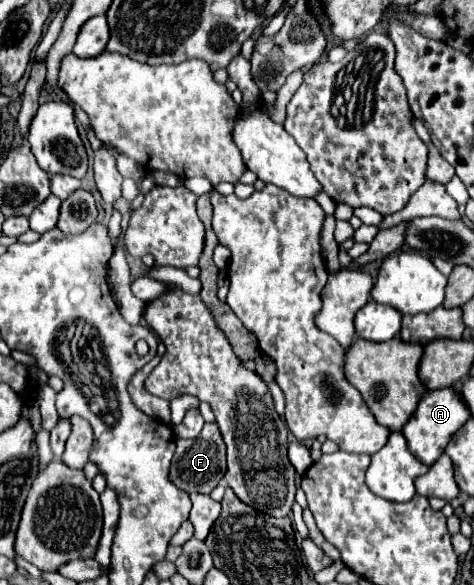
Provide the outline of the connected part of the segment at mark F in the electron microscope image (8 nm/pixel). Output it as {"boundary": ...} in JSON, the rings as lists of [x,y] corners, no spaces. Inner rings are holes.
{"boundary":[[[204,424],[202,432],[194,440],[176,440],[176,454],[172,458],[170,480],[184,492],[192,494],[210,494],[226,472],[226,446],[222,442],[222,434],[218,424]]]}

